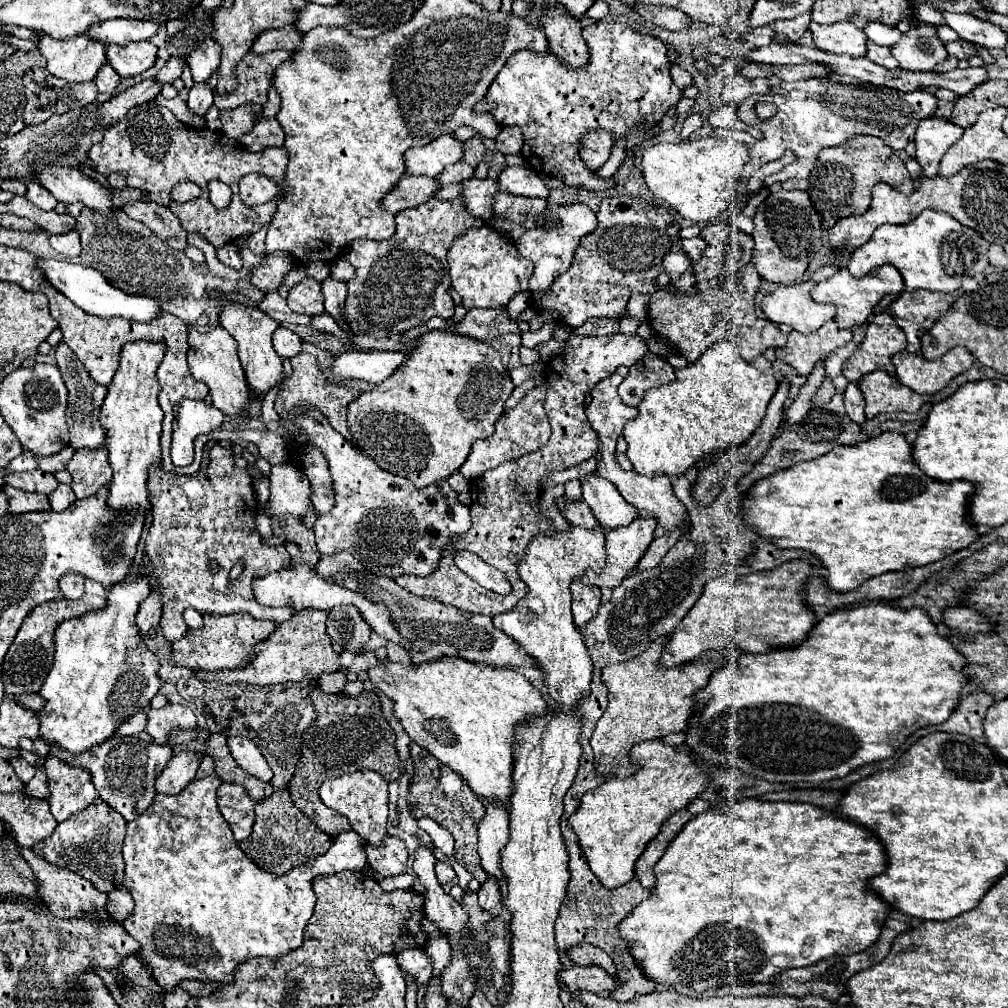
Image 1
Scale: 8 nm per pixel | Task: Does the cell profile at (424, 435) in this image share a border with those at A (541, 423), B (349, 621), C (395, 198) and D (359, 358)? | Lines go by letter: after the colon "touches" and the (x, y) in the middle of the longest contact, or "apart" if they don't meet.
A: touches (482, 439)
B: apart
C: apart
D: touches (394, 371)

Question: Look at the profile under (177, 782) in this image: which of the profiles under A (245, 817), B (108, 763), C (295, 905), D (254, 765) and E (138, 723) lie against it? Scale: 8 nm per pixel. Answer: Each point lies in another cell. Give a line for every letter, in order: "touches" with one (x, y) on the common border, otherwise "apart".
A: apart
B: touches (161, 774)
C: touches (178, 793)
D: apart
E: apart

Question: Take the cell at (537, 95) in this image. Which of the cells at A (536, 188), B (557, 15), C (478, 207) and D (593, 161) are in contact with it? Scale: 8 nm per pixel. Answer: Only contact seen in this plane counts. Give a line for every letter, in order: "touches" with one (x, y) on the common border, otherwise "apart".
A: touches (532, 168)
B: touches (569, 64)
C: apart
D: touches (597, 130)

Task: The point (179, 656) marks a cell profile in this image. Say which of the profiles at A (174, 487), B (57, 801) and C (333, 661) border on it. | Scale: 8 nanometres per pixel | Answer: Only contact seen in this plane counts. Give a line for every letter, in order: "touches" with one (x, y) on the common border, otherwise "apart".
A: touches (242, 611)
B: apart
C: touches (244, 665)

